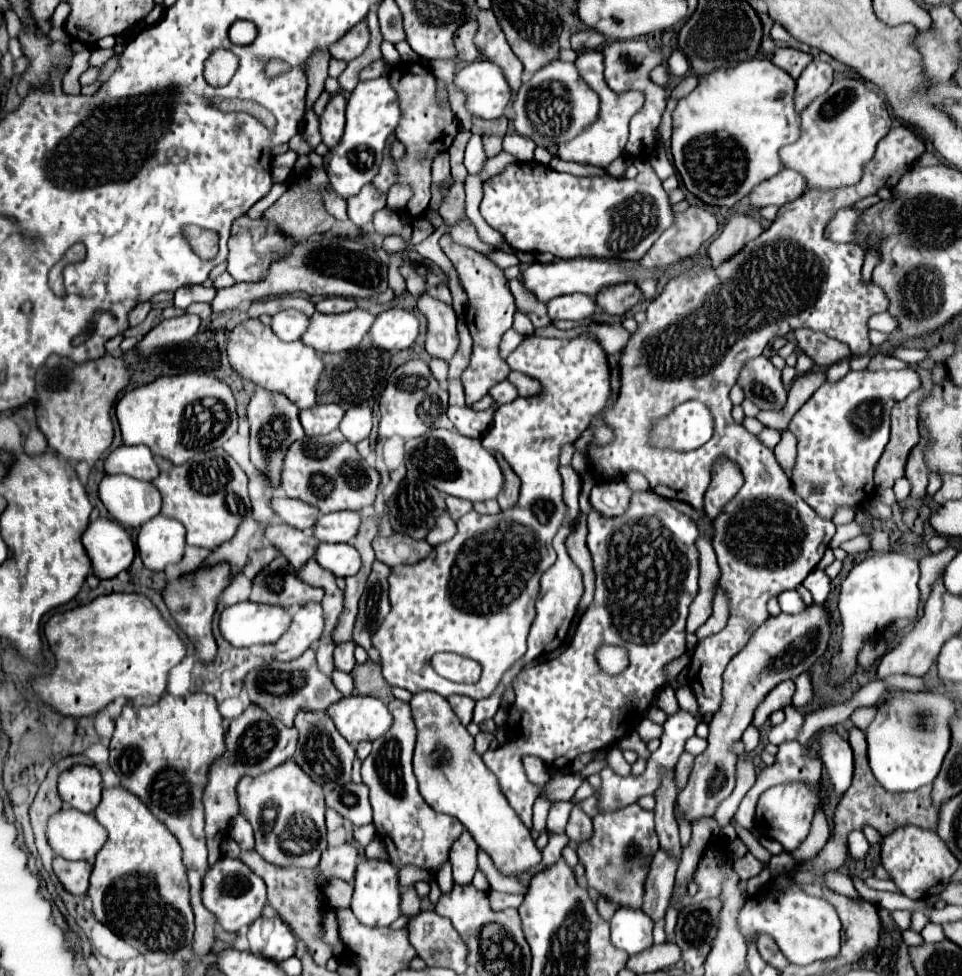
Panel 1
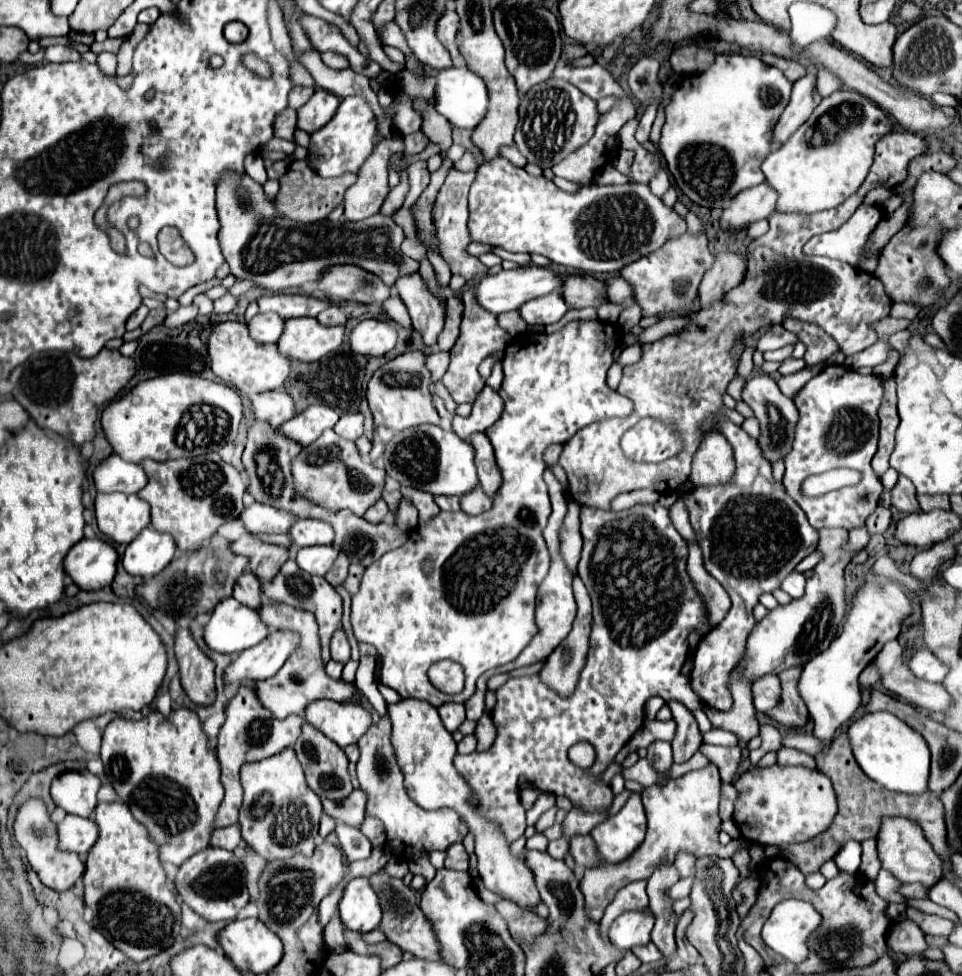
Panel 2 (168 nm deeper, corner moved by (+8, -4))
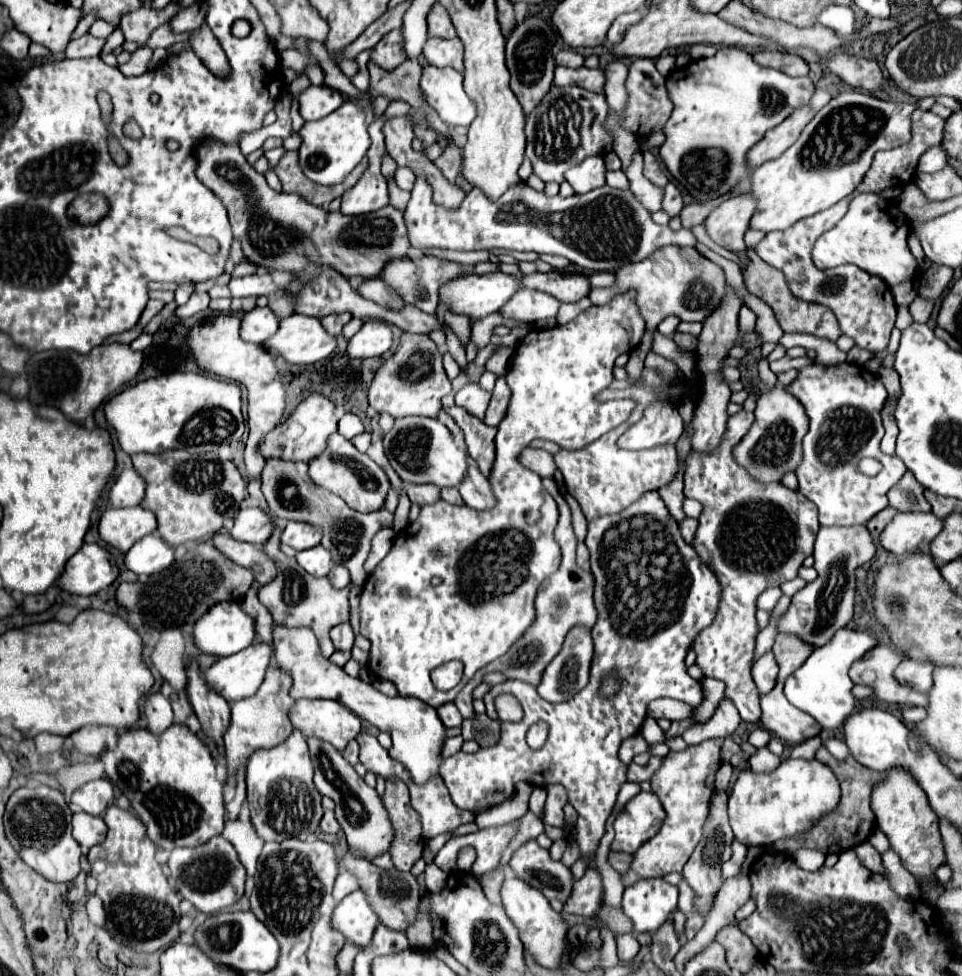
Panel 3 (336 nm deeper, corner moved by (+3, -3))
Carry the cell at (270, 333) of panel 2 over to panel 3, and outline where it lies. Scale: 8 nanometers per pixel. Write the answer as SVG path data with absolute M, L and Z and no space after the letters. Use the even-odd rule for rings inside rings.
M254 307L252 311L242 315L242 335L244 341L264 343L278 329L278 319L274 317L270 307Z

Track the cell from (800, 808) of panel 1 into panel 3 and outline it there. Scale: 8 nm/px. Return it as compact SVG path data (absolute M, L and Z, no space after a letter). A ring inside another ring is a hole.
M786 759L780 763L780 767L772 773L754 773L750 769L744 769L730 793L728 801L728 813L730 813L730 825L734 831L734 837L744 845L772 845L778 839L804 833L810 829L816 821L822 819L824 813L832 811L836 803L840 801L840 787L838 779L830 771L828 765L816 761L816 759Z

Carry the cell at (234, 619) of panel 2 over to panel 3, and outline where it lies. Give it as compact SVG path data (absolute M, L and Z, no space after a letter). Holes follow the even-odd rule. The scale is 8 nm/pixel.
M220 603L208 609L192 627L194 645L208 655L226 657L252 645L254 621L238 603Z

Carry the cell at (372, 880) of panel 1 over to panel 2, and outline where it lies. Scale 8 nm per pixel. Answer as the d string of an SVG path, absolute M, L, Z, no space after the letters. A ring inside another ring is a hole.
M353 878L339 900L339 916L343 926L357 932L371 932L381 922L379 896L375 894L369 878Z

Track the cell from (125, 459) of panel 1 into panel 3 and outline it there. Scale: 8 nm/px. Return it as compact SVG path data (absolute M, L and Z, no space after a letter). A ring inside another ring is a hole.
M126 469L122 471L114 485L110 487L110 503L112 507L132 507L132 505L140 505L140 501L144 499L144 479L134 471L134 469Z

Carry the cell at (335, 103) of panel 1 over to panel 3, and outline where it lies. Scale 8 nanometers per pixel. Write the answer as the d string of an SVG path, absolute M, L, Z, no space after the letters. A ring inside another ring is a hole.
M310 85L306 91L300 93L298 103L300 103L300 115L304 117L304 121L316 121L336 111L344 103L344 99L332 87Z

